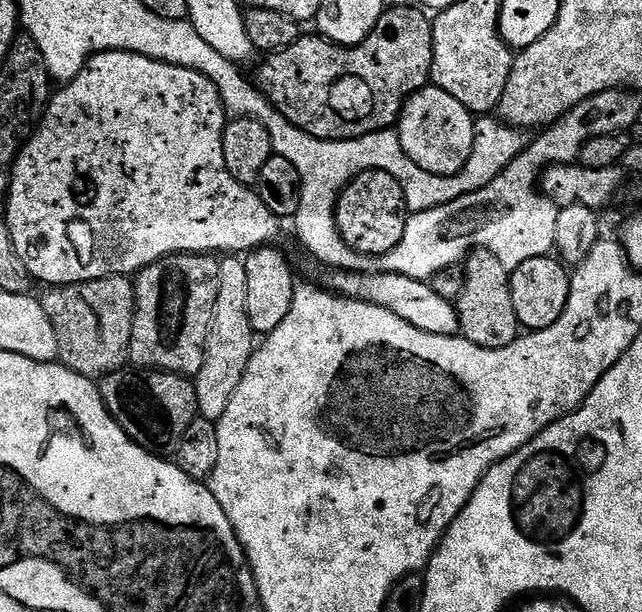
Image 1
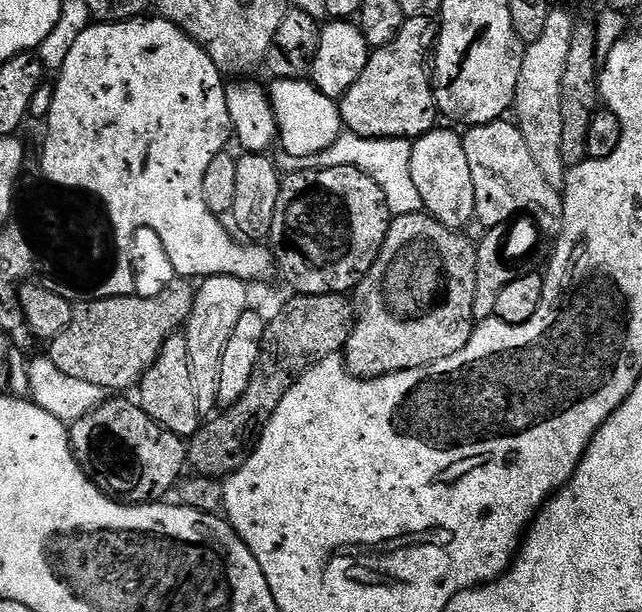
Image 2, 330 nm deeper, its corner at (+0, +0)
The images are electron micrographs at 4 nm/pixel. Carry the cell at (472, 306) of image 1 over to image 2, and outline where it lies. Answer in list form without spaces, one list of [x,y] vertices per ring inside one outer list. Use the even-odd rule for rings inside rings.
[[[427,211],[393,219],[374,266],[370,266],[354,292],[358,305],[356,325],[342,349],[344,363],[352,375],[371,378],[385,376],[387,372],[430,366],[442,358],[450,358],[450,354],[458,354],[458,350],[470,342],[476,320],[474,282],[478,279],[478,270],[476,244],[464,235],[468,234],[442,226],[442,222],[428,215]]]

